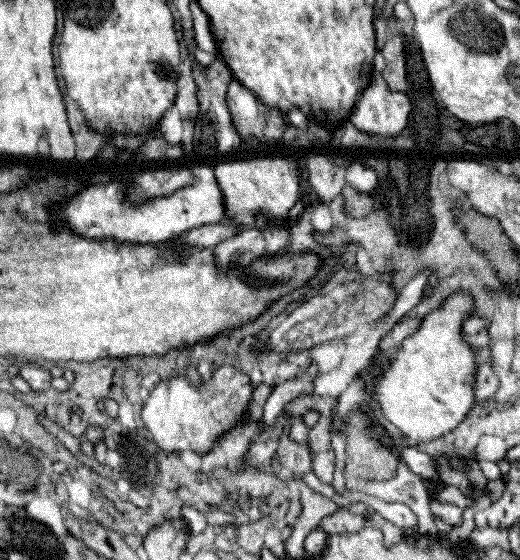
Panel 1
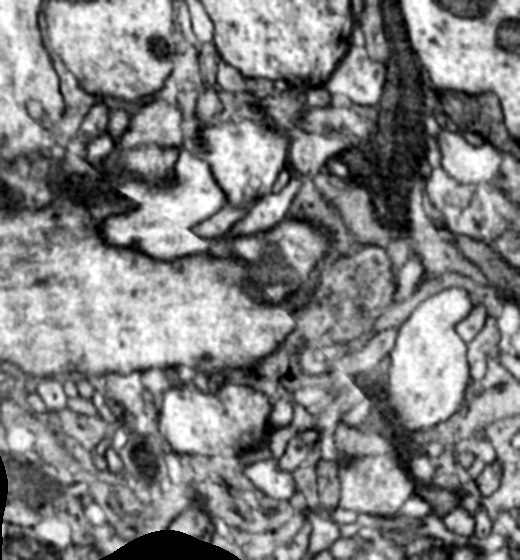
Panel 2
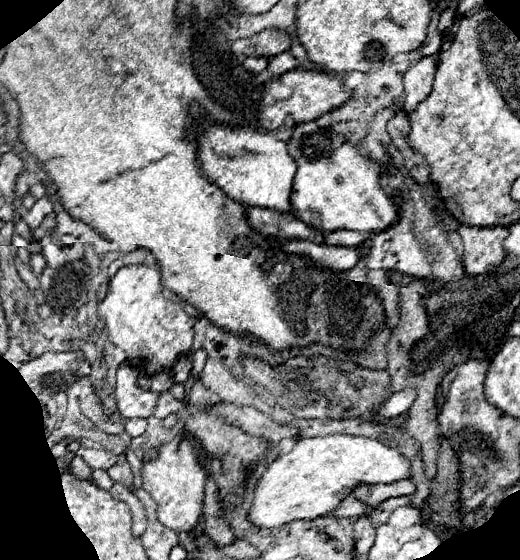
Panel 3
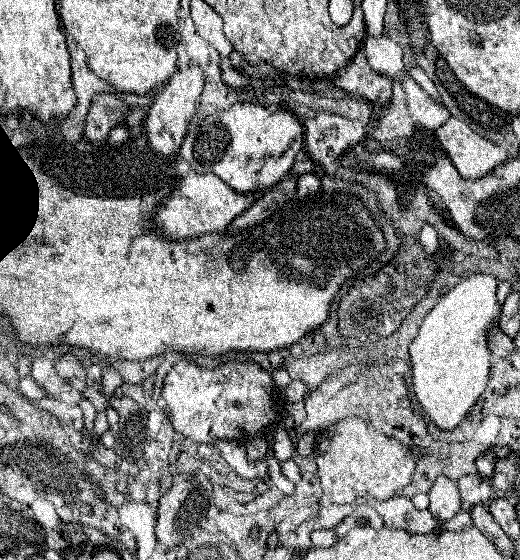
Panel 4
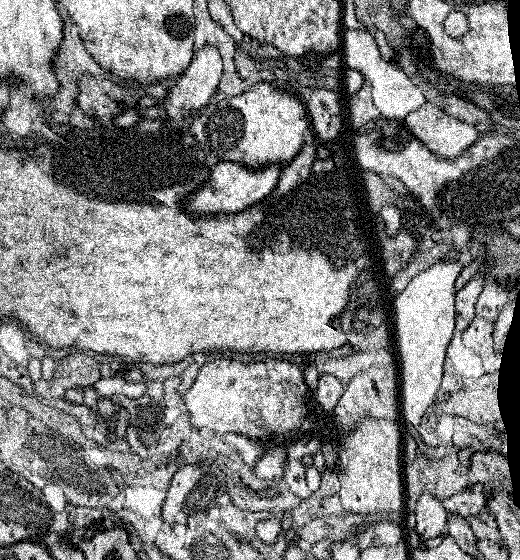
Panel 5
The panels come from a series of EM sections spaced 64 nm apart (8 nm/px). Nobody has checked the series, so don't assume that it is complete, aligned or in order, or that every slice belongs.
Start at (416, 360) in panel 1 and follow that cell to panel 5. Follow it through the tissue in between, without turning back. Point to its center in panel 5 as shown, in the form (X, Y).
(411, 351)

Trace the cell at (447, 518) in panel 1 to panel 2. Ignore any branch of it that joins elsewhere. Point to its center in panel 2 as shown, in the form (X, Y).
(458, 520)

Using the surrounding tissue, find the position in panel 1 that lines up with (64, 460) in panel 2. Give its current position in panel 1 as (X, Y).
(54, 435)

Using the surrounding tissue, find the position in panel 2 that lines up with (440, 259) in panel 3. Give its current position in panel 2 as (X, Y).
(342, 116)

